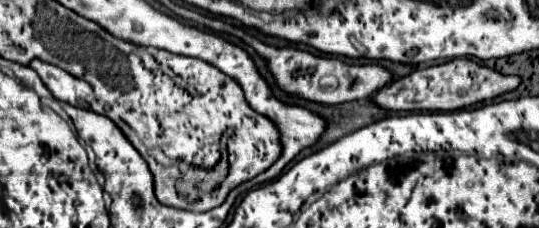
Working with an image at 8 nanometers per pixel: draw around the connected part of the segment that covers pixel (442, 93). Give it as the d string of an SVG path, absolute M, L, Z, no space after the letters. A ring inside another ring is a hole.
M453 59L429 69L415 71L409 77L397 79L391 85L379 89L373 99L379 107L391 111L459 111L495 99L503 93L515 91L519 85L521 77L517 75L503 75L493 67L469 59Z

